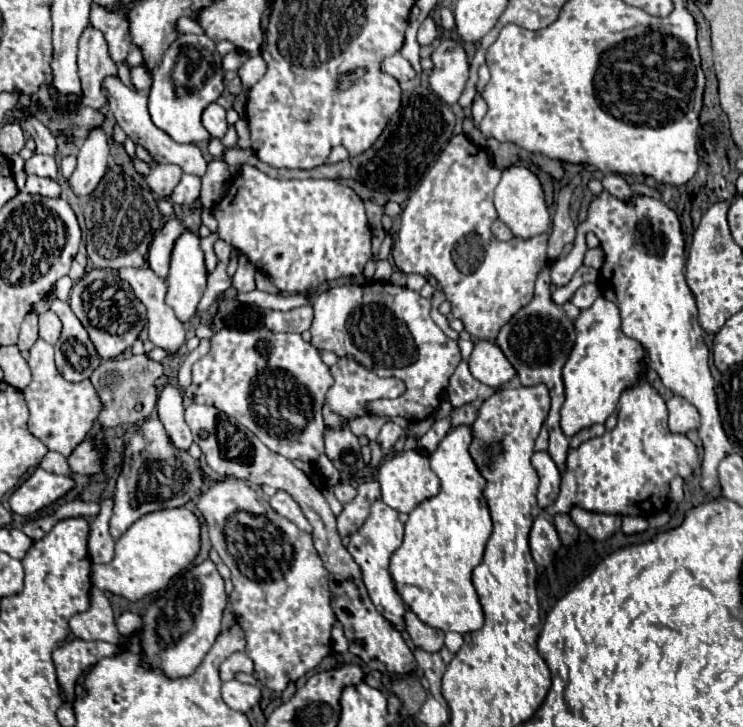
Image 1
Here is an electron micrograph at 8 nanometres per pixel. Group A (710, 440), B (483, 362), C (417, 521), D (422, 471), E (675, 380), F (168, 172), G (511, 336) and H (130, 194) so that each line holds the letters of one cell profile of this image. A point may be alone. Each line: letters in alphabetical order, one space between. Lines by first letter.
A E
B
C
D
F
G
H

